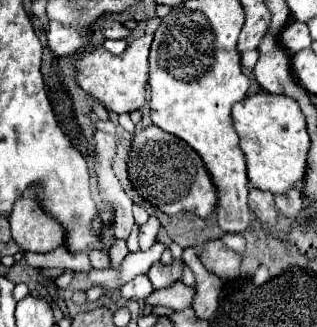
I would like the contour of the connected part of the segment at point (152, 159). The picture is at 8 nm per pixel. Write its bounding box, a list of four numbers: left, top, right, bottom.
[128,125,216,219]

